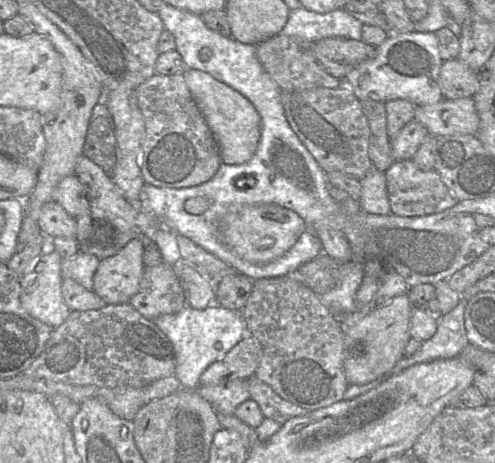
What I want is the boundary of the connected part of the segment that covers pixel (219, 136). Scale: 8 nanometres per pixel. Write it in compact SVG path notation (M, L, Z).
M196 69L183 73L188 90L218 143L222 163L240 165L255 154L261 136L261 118L253 104L230 86Z

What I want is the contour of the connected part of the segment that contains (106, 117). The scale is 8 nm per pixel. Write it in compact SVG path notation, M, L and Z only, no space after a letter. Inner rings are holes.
M97 103L92 110L83 155L112 178L117 160L117 140L114 121L105 104Z

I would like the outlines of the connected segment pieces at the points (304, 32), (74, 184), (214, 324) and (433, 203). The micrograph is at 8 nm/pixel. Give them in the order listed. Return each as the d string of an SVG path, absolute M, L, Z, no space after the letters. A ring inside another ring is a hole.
M301 7L290 11L288 20L279 34L299 40L304 51L323 38L361 40L362 26L359 20L344 9L316 13Z
M76 175L63 178L53 192L53 201L72 217L91 214L87 191Z
M217 303L205 309L194 309L186 306L176 314L162 315L153 321L167 336L173 345L176 366L175 376L181 388L196 390L200 386L200 376L214 362L224 359L248 334L241 311L233 311L219 306Z
M412 160L395 161L385 172L391 214L416 217L440 213L458 202L436 170L419 169Z

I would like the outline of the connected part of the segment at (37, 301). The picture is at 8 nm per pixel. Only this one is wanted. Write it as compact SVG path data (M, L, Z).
M45 239L40 258L29 273L21 276L21 304L32 317L52 328L58 328L67 320L72 311L63 298L61 271L63 258L54 249L53 239Z

